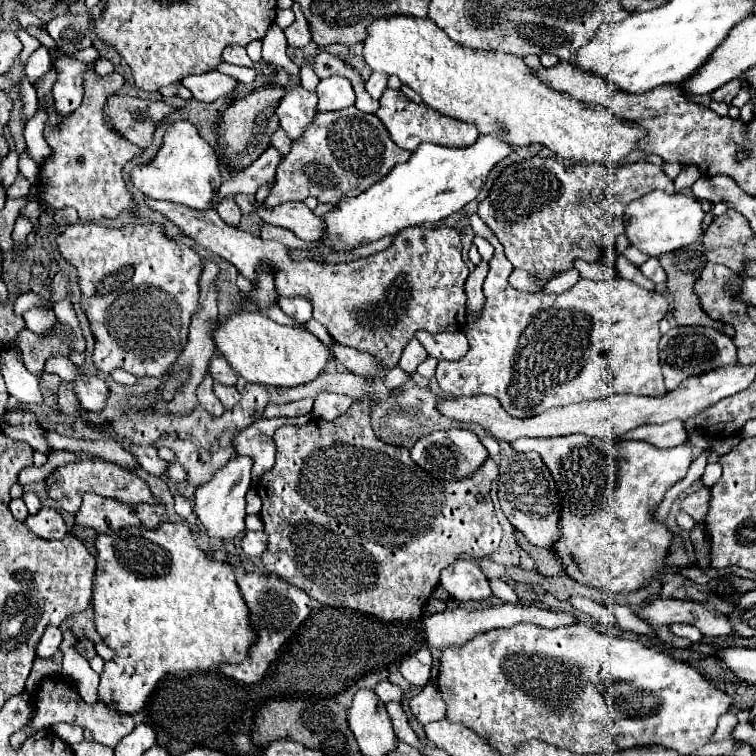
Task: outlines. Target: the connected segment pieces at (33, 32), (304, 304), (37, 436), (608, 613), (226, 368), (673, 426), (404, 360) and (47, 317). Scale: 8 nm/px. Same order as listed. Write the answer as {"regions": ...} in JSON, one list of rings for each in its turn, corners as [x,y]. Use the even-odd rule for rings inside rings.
{"regions":[[[[29,26],[26,27],[25,30],[30,36],[33,36],[39,40],[41,45],[45,46],[47,49],[49,49],[49,51],[52,51],[52,49],[57,46],[53,38],[40,28],[36,26]]],[[[284,297],[280,301],[280,309],[300,325],[306,325],[312,319],[310,301],[302,299],[302,297]]],[[[10,411],[10,413],[6,413],[4,419],[6,419],[4,427],[2,427],[4,435],[18,439],[18,441],[26,441],[36,451],[42,451],[42,453],[50,451],[50,445],[44,441],[42,429],[32,415],[28,415],[26,411]]],[[[578,595],[570,597],[570,603],[572,603],[572,607],[574,607],[576,611],[594,617],[596,621],[600,621],[600,623],[602,623],[604,627],[608,627],[608,629],[616,625],[616,617],[614,617],[612,609],[606,607],[606,605],[602,605],[602,603],[596,603],[596,601],[590,601],[590,599],[584,599],[584,597],[578,597]]],[[[224,357],[212,359],[212,363],[210,363],[210,375],[212,375],[218,383],[222,383],[222,385],[236,385],[236,381],[238,381],[236,371],[226,363]]],[[[670,421],[664,425],[644,425],[622,435],[622,439],[638,439],[660,449],[670,449],[686,443],[686,429],[682,421]]],[[[412,339],[410,345],[404,349],[398,365],[400,365],[402,371],[406,371],[408,375],[414,375],[414,373],[416,373],[416,367],[427,358],[428,353],[426,349],[422,349],[422,345],[420,345],[416,339]]],[[[30,309],[24,313],[24,321],[30,331],[44,333],[56,321],[56,313],[52,309]]]]}

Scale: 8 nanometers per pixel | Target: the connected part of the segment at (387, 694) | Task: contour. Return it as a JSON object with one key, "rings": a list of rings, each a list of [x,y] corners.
{"rings":[[[380,681],[376,687],[374,687],[378,699],[382,703],[390,703],[390,701],[400,701],[402,699],[402,689],[394,683],[388,683],[388,681]]]}

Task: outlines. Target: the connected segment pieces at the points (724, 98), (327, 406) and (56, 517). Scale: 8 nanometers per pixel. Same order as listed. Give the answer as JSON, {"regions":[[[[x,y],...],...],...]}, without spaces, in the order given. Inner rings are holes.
{"regions":[[[[732,79],[730,83],[718,87],[714,93],[712,93],[712,99],[714,101],[722,101],[722,103],[732,103],[732,99],[736,97],[736,93],[742,89],[742,79]]],[[[320,391],[314,399],[312,415],[318,419],[322,417],[322,419],[330,421],[330,419],[344,415],[352,403],[354,403],[354,399],[348,399],[346,395],[338,395],[334,391]]],[[[42,507],[36,515],[28,515],[24,523],[42,539],[62,539],[68,535],[68,527],[56,509]]]]}

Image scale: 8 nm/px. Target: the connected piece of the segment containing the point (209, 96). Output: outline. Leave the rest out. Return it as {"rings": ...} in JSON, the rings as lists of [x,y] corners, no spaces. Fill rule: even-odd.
{"rings":[[[210,71],[202,75],[188,75],[182,79],[182,85],[192,91],[198,101],[216,101],[220,97],[228,97],[238,87],[238,81],[220,71]]]}

